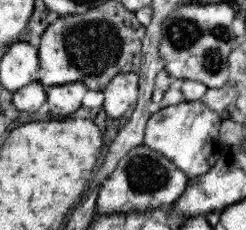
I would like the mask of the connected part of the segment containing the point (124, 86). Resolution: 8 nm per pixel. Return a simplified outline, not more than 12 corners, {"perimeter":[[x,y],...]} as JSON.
{"perimeter":[[120,73],[103,90],[106,115],[125,115],[138,99],[138,77]]}

